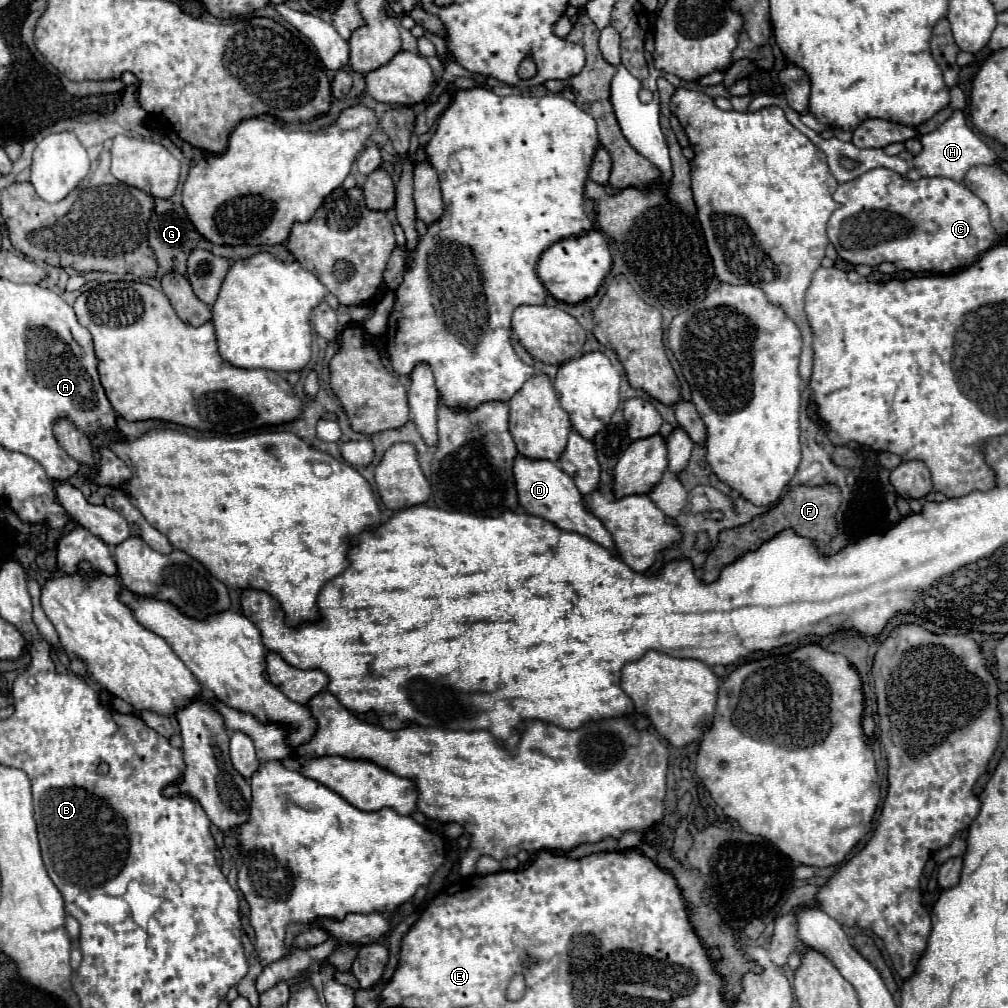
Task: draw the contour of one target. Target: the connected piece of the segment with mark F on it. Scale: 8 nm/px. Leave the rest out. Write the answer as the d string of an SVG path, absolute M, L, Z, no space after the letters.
M833 484L815 486L815 488L809 488L809 486L793 486L793 488L789 488L789 492L781 498L781 502L777 506L769 508L769 512L753 518L745 526L723 530L719 534L719 544L709 554L709 558L707 558L705 566L703 566L703 572L701 572L701 580L707 582L707 584L715 582L719 578L721 570L727 564L733 564L737 558L745 556L747 552L757 550L763 542L771 540L777 532L783 532L783 530L795 530L803 538L813 538L815 546L825 554L825 550L827 550L827 546L829 546L831 538L833 538L831 534L837 528L837 524L835 524L835 512L837 512L839 504L841 504L841 492Z

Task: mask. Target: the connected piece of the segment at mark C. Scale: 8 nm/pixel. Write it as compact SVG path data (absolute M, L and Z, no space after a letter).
M875 168L851 182L839 184L833 192L833 200L841 206L833 212L827 224L827 236L837 254L853 266L865 264L875 268L883 262L893 262L901 270L947 274L969 266L995 242L995 230L991 226L989 208L985 202L969 188L949 178L921 178L917 182L909 182L893 170Z

